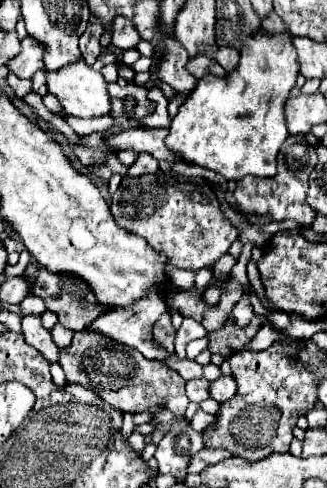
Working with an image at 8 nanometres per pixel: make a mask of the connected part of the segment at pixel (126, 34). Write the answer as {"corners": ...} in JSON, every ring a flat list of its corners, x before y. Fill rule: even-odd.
{"corners":[[119,16,119,18,113,18,113,24,109,24,111,28,111,44,119,50,129,50,129,48,135,48,137,42,141,40,137,36,137,30,133,28,131,20]]}

